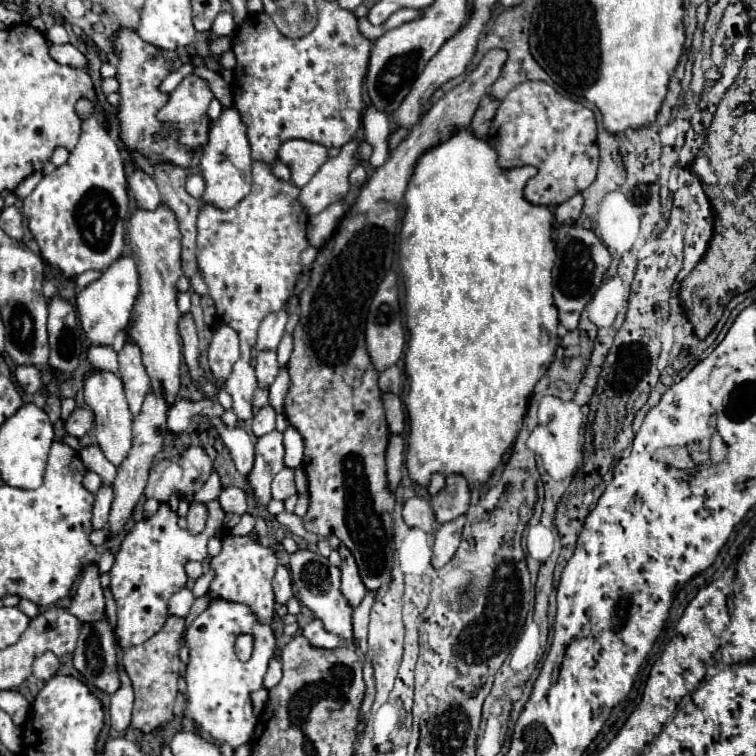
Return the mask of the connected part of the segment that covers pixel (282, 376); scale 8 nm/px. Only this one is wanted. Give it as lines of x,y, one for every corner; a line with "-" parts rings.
281,366
281,368
279,368
279,376
277,376
275,382
269,386
269,402
273,404
273,408
275,408
277,412
283,412
283,400
285,400
287,388
289,388
289,374
287,374
287,368

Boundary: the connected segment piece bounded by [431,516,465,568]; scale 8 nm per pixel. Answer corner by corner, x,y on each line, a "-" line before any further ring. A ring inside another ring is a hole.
459,516
447,524
443,524
437,532
435,532
435,544
433,544
433,560
431,564
435,568
445,566
453,554
459,548
461,542
461,532
463,532
463,524
465,524
465,516

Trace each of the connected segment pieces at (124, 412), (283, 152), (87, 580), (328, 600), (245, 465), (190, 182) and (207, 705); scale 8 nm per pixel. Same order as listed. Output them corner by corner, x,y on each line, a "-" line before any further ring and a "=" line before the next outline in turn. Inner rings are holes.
93,372
85,378
85,388
83,388
83,394
85,394
85,402
87,406
93,410
95,414
95,436
97,436
97,442
99,442
99,448
103,450
103,454
115,464
119,466
121,460
127,456
129,448
131,448
131,410
127,406
127,400
125,400
125,392
123,392
123,382
109,374
109,372
=
287,140
279,148
279,160
289,166
293,184
301,188
325,164
327,148
309,140
=
89,564
81,574
77,592
69,606
69,612
75,614
81,622
95,622
105,614
105,600
99,576
101,574
97,564
=
299,550
299,552
291,554
291,574
293,574
293,582
297,586
299,600
323,622
327,632
337,634
347,644
355,644
355,638
353,638
353,620
351,620
353,608
347,604
345,596
339,590
339,580
341,580
339,568
331,566
329,560
323,558
319,552
=
213,418
213,426
217,428
217,432
221,434
225,446
229,448
231,452
231,458
237,466
237,470
243,474
243,476
249,476
251,474
251,468
255,464
255,446
253,442
249,440
247,432
245,430
239,430
239,428
227,428
221,418
=
193,174
187,178
187,192
193,196
193,198
201,198
203,196
203,190
205,190
205,180
201,174
=
213,600
187,630
189,664
187,664
187,708
185,716
193,720
205,734
233,748
247,744
253,736
257,718
253,716
249,694
263,686
267,664
275,654
275,636
267,624
259,624
251,610
243,604
-
241,632
253,632
255,652
251,660
241,662
235,654
235,638

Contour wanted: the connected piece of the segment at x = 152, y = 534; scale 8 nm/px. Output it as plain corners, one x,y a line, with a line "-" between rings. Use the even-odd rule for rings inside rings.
219,501
206,503
209,516
203,534
189,534
187,530
179,528
177,514
171,512
169,504
161,504
155,516
137,522
123,538
121,548
115,556
115,564
111,568
111,592
117,602
117,628
115,636
123,650
143,644
151,636
155,636
165,620
169,610
169,598
181,590
187,582
185,564
189,560
203,560
207,558
207,540
215,536
217,530
223,526
225,512
221,510

